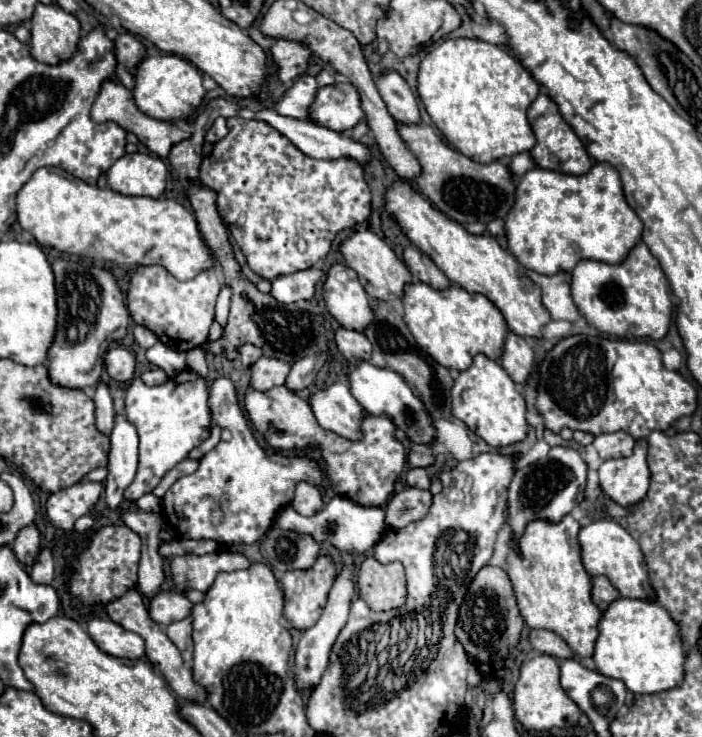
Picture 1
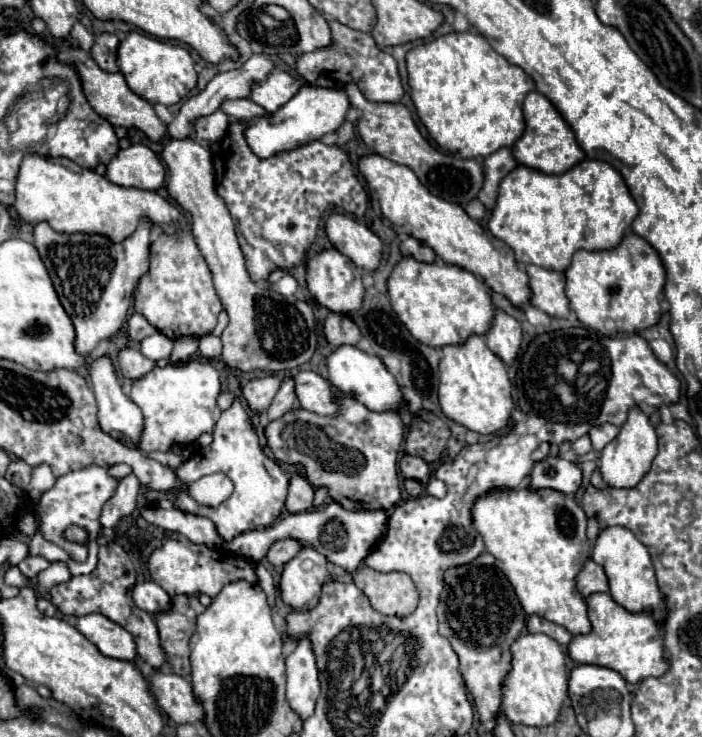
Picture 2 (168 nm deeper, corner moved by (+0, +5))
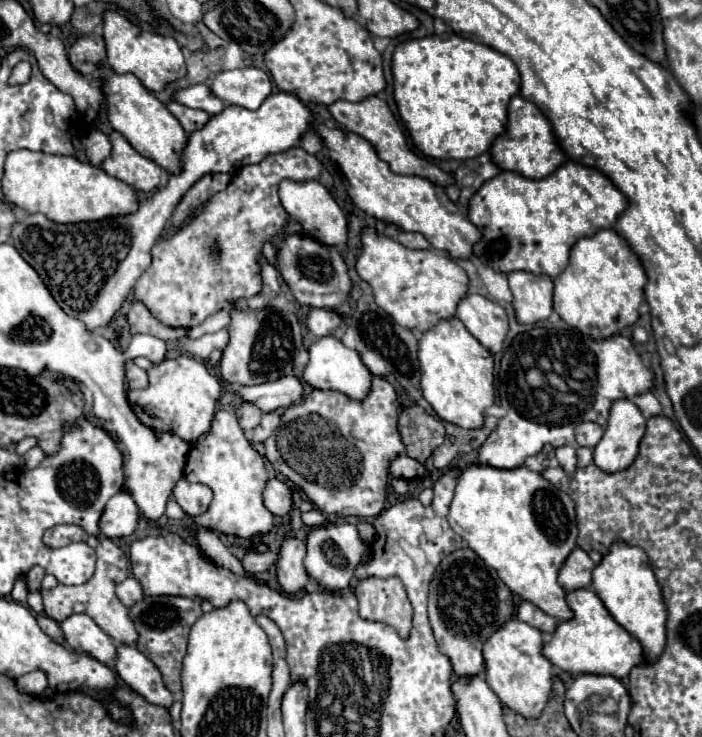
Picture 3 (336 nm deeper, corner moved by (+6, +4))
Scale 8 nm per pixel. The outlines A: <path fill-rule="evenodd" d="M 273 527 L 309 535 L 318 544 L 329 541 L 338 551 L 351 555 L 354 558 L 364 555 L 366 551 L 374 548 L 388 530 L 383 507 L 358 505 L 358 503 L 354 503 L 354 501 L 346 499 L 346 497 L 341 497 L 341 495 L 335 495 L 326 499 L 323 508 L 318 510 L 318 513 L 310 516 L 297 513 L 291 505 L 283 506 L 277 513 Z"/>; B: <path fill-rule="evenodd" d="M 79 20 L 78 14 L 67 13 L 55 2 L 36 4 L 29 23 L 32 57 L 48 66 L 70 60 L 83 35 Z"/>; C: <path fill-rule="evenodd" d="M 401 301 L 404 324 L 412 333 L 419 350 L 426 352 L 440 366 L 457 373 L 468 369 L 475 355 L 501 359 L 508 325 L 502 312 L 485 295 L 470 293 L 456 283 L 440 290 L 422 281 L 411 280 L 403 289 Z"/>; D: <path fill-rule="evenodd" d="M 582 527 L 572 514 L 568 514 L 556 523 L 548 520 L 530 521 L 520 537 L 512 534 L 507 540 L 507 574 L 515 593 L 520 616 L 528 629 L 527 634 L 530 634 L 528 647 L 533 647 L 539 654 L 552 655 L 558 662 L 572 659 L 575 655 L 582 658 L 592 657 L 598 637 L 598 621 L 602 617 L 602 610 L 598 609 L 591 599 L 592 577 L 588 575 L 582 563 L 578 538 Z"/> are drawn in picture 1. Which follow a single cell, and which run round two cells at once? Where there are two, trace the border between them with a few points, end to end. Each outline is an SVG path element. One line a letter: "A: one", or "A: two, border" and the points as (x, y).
A: one
B: one
C: one
D: two, border (528, 630), (532, 628), (552, 630), (575, 654)

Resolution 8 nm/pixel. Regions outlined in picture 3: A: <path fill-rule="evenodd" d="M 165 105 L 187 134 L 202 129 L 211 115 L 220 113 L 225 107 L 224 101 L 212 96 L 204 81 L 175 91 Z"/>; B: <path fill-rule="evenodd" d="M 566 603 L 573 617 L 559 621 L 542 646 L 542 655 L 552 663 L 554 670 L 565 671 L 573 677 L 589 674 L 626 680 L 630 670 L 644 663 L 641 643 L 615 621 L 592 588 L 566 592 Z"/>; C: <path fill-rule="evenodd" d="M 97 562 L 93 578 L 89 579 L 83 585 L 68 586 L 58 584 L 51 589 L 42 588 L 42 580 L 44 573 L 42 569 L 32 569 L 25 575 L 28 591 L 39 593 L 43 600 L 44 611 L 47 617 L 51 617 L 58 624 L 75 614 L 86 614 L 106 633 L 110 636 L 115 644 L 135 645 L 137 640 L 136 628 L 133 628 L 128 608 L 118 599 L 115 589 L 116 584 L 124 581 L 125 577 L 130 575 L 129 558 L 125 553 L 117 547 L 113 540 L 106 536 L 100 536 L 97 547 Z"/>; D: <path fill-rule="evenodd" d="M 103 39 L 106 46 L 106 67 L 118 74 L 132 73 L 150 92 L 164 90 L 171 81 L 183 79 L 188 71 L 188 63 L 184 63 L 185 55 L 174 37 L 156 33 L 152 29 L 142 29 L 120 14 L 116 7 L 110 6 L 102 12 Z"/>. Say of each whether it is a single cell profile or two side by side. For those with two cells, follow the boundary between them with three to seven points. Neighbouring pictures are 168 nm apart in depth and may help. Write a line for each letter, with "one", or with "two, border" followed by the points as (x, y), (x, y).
A: two, border (171, 101), (174, 100), (191, 108), (200, 108), (210, 115)
B: one
C: one
D: one

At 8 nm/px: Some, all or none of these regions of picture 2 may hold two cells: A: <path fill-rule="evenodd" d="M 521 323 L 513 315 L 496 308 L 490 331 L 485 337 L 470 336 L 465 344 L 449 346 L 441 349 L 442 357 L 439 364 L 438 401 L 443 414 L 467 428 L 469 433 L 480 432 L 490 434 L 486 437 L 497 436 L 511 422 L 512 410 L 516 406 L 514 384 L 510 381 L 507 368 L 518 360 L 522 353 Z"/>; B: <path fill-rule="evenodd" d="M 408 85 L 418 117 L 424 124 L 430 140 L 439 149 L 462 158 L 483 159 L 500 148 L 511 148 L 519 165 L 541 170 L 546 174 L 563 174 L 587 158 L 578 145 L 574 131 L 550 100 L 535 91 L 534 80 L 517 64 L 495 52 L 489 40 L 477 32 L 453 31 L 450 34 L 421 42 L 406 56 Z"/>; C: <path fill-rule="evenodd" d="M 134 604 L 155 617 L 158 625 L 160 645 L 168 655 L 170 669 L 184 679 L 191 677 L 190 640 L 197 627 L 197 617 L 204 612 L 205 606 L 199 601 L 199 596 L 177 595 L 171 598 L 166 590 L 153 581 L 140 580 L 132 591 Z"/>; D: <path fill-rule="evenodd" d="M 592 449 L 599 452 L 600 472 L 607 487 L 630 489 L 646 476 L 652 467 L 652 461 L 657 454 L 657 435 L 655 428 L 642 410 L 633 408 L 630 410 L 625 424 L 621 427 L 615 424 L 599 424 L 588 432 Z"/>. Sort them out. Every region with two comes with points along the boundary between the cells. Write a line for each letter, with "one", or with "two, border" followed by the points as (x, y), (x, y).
A: two, border (485, 337), (485, 344), (507, 367)
B: two, border (534, 91), (531, 91), (522, 100), (521, 110), (525, 128), (511, 148)
C: two, border (173, 598), (172, 607), (168, 611), (158, 612), (154, 616)
D: two, border (621, 427), (611, 440), (599, 453)

